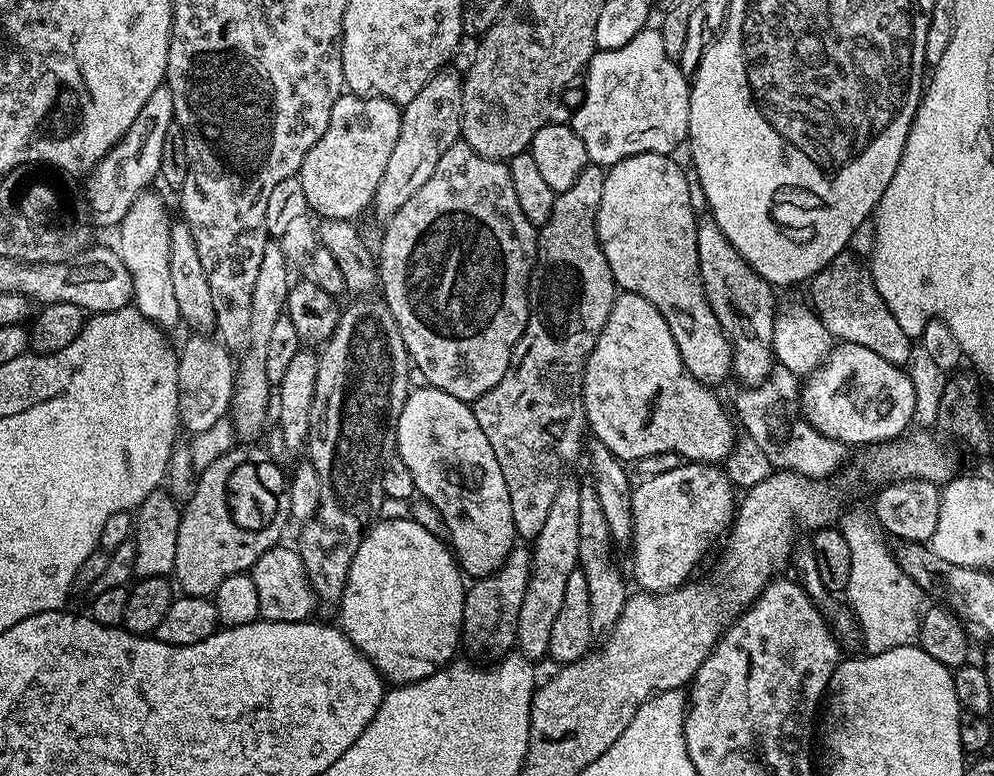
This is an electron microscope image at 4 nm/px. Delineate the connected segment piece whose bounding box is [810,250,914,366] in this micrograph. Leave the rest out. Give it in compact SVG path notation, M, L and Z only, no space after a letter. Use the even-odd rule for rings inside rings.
M852 250L838 253L817 276L812 277L810 287L812 287L810 307L822 322L822 326L826 330L830 330L833 341L866 346L866 350L874 350L874 354L886 358L886 362L901 366L907 365L907 360L912 356L912 344L914 348L913 337L910 335L909 329L904 328L900 324L900 320L894 318L894 314L890 314L886 302L882 302L882 294L878 294L878 290L874 286L871 267L867 263L859 264Z

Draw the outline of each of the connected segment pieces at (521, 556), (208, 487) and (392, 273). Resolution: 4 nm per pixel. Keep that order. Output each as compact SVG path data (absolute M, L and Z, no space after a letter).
M517 546L498 571L473 579L464 593L463 643L476 652L489 652L495 658L513 651L516 648L518 610L522 610L522 598L526 598L526 586L531 577L532 553L527 547Z
M237 446L222 454L218 462L210 462L210 466L199 473L196 487L183 505L178 526L174 580L183 595L211 597L218 586L226 582L226 578L239 572L248 572L266 550L281 543L280 535L284 527L290 524L290 494L289 477L286 472L284 476L280 467L268 453L267 447Z
M457 142L438 158L438 166L434 166L434 174L420 187L383 225L384 237L378 248L378 284L382 291L382 298L388 303L390 314L394 314L394 322L398 322L398 330L402 334L402 342L408 351L409 361L425 376L427 383L433 388L442 390L446 394L454 394L454 398L465 402L474 402L482 394L486 394L498 382L502 382L502 374L512 361L512 351L522 338L528 321L528 283L532 277L532 267L536 265L536 237L537 225L532 224L522 214L522 206L518 206L518 194L514 194L514 182L510 182L510 170L503 160L482 158L466 143Z

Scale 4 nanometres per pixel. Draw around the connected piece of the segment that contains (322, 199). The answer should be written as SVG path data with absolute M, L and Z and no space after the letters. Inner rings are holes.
M341 94L338 102L334 102L334 110L330 110L330 126L326 126L326 134L322 134L322 138L318 138L318 142L314 142L314 146L310 146L310 150L306 154L306 158L302 162L298 173L302 182L302 191L306 193L306 202L309 209L313 213L317 212L317 217L326 220L350 220L355 221L356 216L360 215L368 206L376 199L376 191L378 190L378 182L382 182L382 174L386 170L386 162L390 162L390 153L394 150L394 142L398 142L398 130L400 129L400 113L401 105L390 102L381 96L358 96L355 94Z

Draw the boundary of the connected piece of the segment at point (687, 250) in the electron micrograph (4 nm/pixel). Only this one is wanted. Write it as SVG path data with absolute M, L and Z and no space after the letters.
M653 152L634 154L622 162L611 165L605 171L602 202L598 202L596 215L598 242L614 274L617 289L637 292L642 298L688 296L688 320L700 320L700 324L696 324L692 332L700 332L704 340L720 340L724 337L724 331L720 329L716 315L710 310L704 288L700 285L698 238L696 237L698 215L696 216L695 210L692 209L694 188L690 183L689 173L687 176L672 159L671 155L663 156Z

